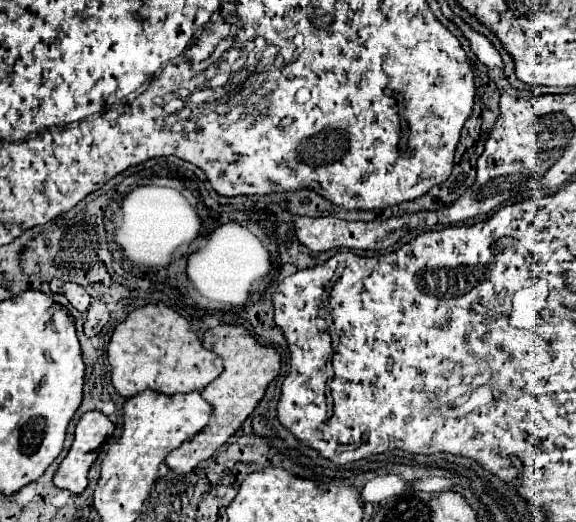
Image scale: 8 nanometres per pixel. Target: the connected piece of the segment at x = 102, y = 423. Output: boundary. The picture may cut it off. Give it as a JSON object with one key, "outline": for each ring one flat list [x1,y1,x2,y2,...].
{"outline":[[100,411,84,413,76,425,74,443,54,475,54,485,70,493,82,493,88,485,86,473,96,461,98,449,112,433,114,423,106,415]]}

